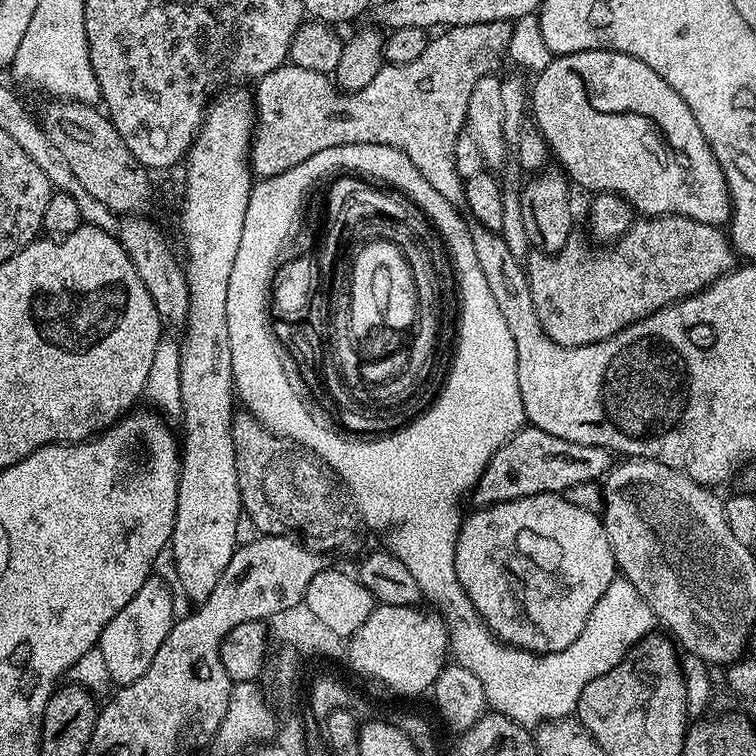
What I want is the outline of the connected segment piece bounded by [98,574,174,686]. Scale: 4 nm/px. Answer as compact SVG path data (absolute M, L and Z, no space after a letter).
M159 575L149 576L146 582L142 582L142 590L106 622L106 626L100 635L98 649L105 659L108 679L113 685L123 686L138 682L142 674L154 662L154 654L158 654L158 646L162 646L162 638L170 634L174 623L172 616L172 592L158 578Z

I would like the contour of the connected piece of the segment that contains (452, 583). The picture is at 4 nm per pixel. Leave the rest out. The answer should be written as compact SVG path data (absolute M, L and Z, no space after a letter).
M454 562L448 563L448 602L438 609L448 627L448 646L455 663L461 664L478 682L482 682L484 698L489 709L502 713L515 724L539 726L546 720L571 717L578 706L578 698L594 678L602 678L639 640L657 627L656 616L646 606L636 587L628 580L617 578L606 586L606 594L598 598L598 606L590 610L586 626L566 650L557 652L524 652L511 644L502 644L480 619L476 607L458 582Z

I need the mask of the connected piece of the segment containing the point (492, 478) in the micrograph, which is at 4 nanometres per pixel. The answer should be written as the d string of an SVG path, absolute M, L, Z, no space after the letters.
M525 426L514 433L511 440L507 440L490 458L470 493L470 500L473 500L473 505L487 506L534 494L562 494L570 486L578 486L578 482L599 481L613 467L614 456L607 448L566 442L566 438L554 438L554 434L546 434L546 430Z

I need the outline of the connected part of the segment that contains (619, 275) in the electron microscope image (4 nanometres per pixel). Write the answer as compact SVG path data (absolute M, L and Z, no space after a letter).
M650 216L637 219L624 236L611 246L601 247L601 252L595 252L596 248L587 239L579 238L568 240L562 250L551 254L529 251L526 257L528 285L542 330L562 346L597 344L666 306L698 295L725 272L737 267L738 256L731 239L720 232L723 231L715 224L700 224L685 216Z

